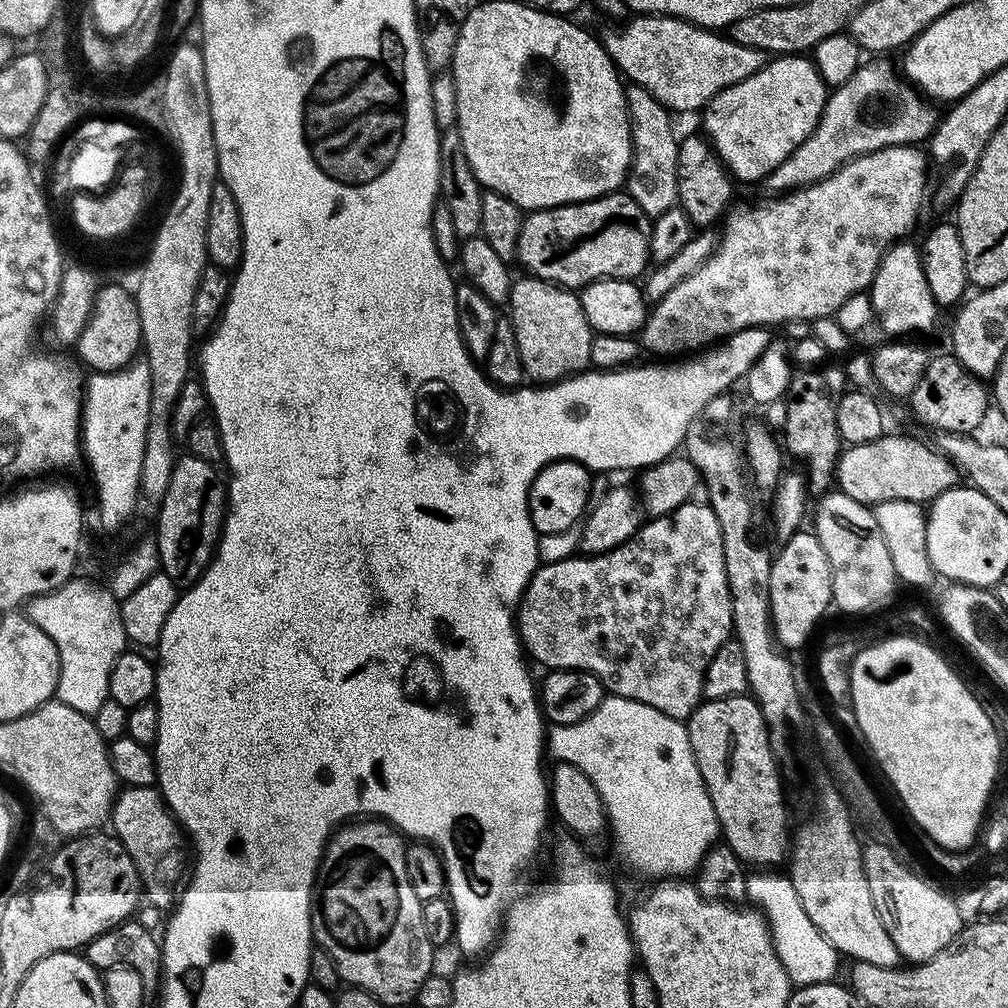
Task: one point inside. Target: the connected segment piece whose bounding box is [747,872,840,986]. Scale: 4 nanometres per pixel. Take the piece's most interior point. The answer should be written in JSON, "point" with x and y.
{"point":[808,957]}

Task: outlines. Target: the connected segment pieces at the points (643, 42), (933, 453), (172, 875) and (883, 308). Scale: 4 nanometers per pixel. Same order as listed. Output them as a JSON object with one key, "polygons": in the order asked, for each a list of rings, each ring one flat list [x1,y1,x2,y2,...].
{"polygons":[[[636,14,623,26,609,28,612,29,602,36,602,43,617,69,631,83,650,90,658,102,676,114,699,113,723,88,750,78,766,63,765,53,750,46,738,46,731,38,723,40,719,31,679,20,677,16]],[[879,436,874,442,845,447,836,461,835,483,854,502,875,506,884,502,912,502,931,505,943,492,961,483,962,476,943,452,912,436]],[[125,787,123,791,117,795,112,810,110,813,110,825,112,824,111,831,114,833,116,839,122,842,122,846,128,853,130,854,130,858,134,862,134,866,138,870,138,874,140,875,140,882,142,885,143,895,146,897,147,903,148,900,153,904,156,908,165,908,165,910,171,909,173,905,175,905,178,899,178,885,181,883,180,875,185,875,186,872,186,864,184,868,184,848,186,852,186,837,184,835,183,828,180,827,180,824,176,820,176,817,173,816,172,811,168,809,168,804,165,802,164,797,160,795,159,791,155,787]],[[897,242,880,259,878,270,872,279,870,297,875,319,892,338,916,338,919,332,928,332,936,324,938,306,926,286,926,274,922,270,920,249,914,243]]]}

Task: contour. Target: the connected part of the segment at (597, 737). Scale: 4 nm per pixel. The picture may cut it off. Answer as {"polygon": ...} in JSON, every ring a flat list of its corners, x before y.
{"polygon":[[608,694,605,695,604,701,598,706,598,710,594,710,586,719,577,724,559,725,558,732,560,732,560,741,556,744,555,759,566,764,578,766,578,770,585,772,590,778,590,782,594,782,594,786,598,790,598,794,604,803,606,824,610,829,610,836,612,832,612,840,616,843,617,854,640,876,656,876,652,878,684,878,689,874,695,873,701,862,703,862,704,855,707,854,708,849,717,843,722,829,718,818,714,814,714,806,710,802,710,794,702,782,702,774,696,765,696,759,692,753,692,747,688,741,685,729,678,726,677,721,669,720,666,714,652,711,650,706,646,706,642,702,634,702,630,698,622,698,621,696]]}

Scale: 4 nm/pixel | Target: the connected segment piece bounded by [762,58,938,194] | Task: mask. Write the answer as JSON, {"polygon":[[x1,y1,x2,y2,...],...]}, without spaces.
{"polygon":[[872,58,869,60,872,60,869,64,868,61,861,63,858,71,850,78,850,82,846,82,841,88,831,89,818,126,808,135,806,142,802,142,790,153,786,162,779,164,769,176,764,177,762,187,772,192,768,194,787,194,798,188,807,188,809,184,816,184,830,174,834,174,842,165,849,164,854,158,899,144,916,146,927,141,932,135,938,119,938,112,931,108,933,105,915,87,905,83,898,72,898,77,896,77,896,72,892,69,891,62,888,61,891,59]]}

